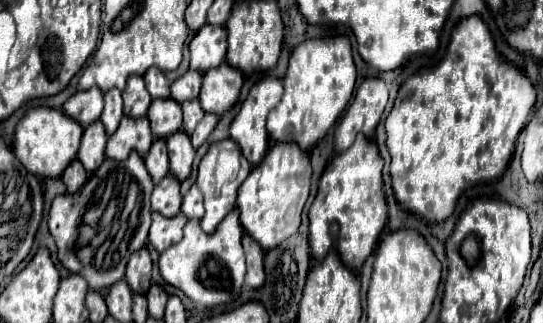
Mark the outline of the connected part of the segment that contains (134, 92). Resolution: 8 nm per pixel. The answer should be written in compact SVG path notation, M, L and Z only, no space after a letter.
M131 76L127 82L127 88L123 90L123 102L125 102L125 116L139 118L147 114L147 108L151 104L151 96L145 88L143 76Z

